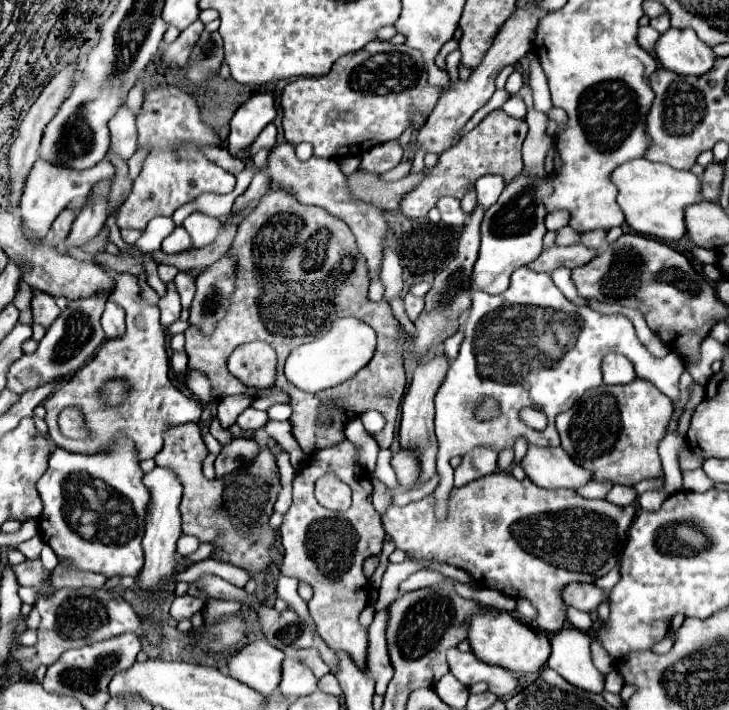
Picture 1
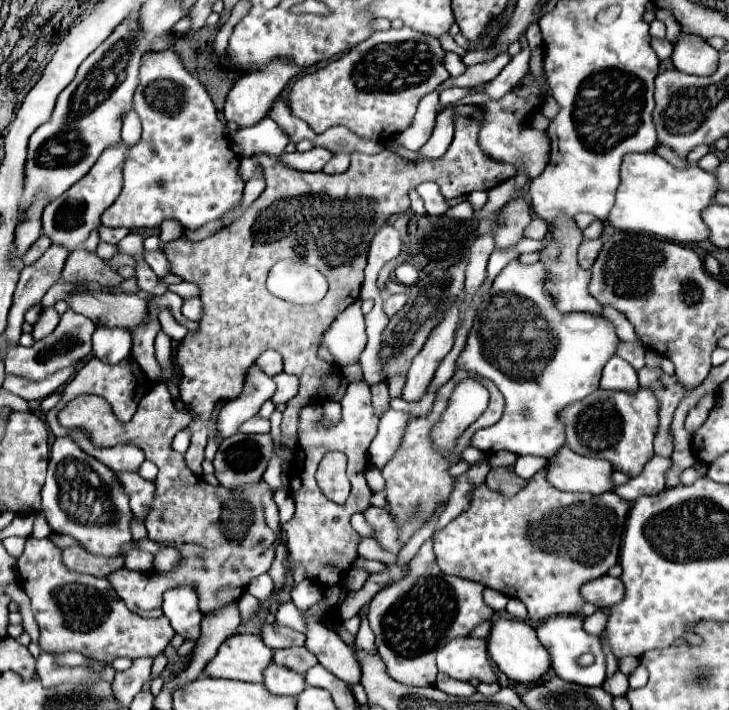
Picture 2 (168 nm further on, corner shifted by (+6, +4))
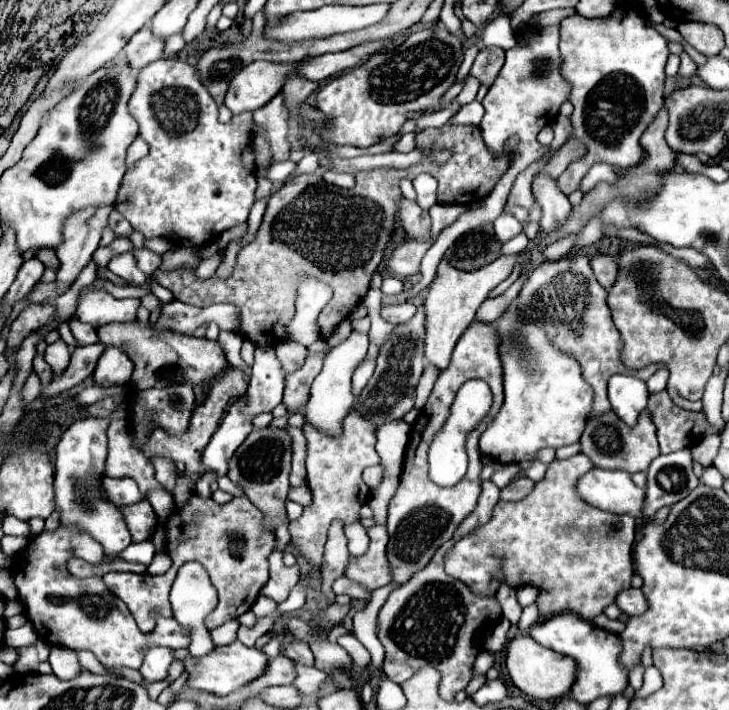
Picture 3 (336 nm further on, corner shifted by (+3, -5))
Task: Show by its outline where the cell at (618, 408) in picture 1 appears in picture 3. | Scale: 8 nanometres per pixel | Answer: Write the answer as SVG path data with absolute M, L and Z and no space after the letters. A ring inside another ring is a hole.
M606 411L598 417L592 417L586 421L586 429L580 437L580 451L594 461L596 467L602 469L618 469L626 473L638 473L646 471L650 461L660 455L656 433L654 433L654 423L650 421L650 413L642 411L638 417L638 423L634 427L626 425L614 411Z

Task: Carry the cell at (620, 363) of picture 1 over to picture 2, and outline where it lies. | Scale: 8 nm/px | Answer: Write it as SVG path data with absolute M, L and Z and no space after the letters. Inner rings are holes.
M613 356L605 368L601 378L603 390L621 390L621 392L637 392L637 372L631 364L621 360L619 356Z

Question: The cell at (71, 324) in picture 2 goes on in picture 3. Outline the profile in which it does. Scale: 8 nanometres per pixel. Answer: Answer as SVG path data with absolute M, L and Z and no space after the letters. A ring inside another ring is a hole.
M70 319L70 329L72 329L72 335L74 339L80 343L80 345L92 345L92 343L98 343L98 335L96 335L96 327L90 325L90 323L82 323L80 319Z

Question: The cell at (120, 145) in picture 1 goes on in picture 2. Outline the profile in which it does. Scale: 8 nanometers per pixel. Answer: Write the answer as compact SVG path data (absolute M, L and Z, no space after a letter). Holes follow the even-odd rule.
M119 144L119 148L107 148L103 156L95 162L91 172L79 180L75 186L71 186L63 196L53 200L43 210L43 234L51 238L53 244L67 248L69 252L83 246L83 242L89 238L89 234L101 226L101 214L115 202L115 198L121 192L123 184L123 160L127 154L127 144Z

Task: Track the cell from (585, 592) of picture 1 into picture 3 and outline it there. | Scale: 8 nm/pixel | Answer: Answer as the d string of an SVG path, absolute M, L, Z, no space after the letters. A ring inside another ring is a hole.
M622 589L622 591L616 595L614 605L616 605L622 613L626 613L626 615L632 617L632 615L644 613L644 609L646 609L646 599L644 599L644 595L642 595L640 589Z

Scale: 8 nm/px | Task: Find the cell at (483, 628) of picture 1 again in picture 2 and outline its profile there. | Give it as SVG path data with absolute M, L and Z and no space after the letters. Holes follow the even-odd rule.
M499 618L497 622L493 622L487 638L487 650L493 662L499 666L499 670L515 682L537 682L551 668L551 656L547 648L539 644L539 638L535 636L535 628L521 620Z

